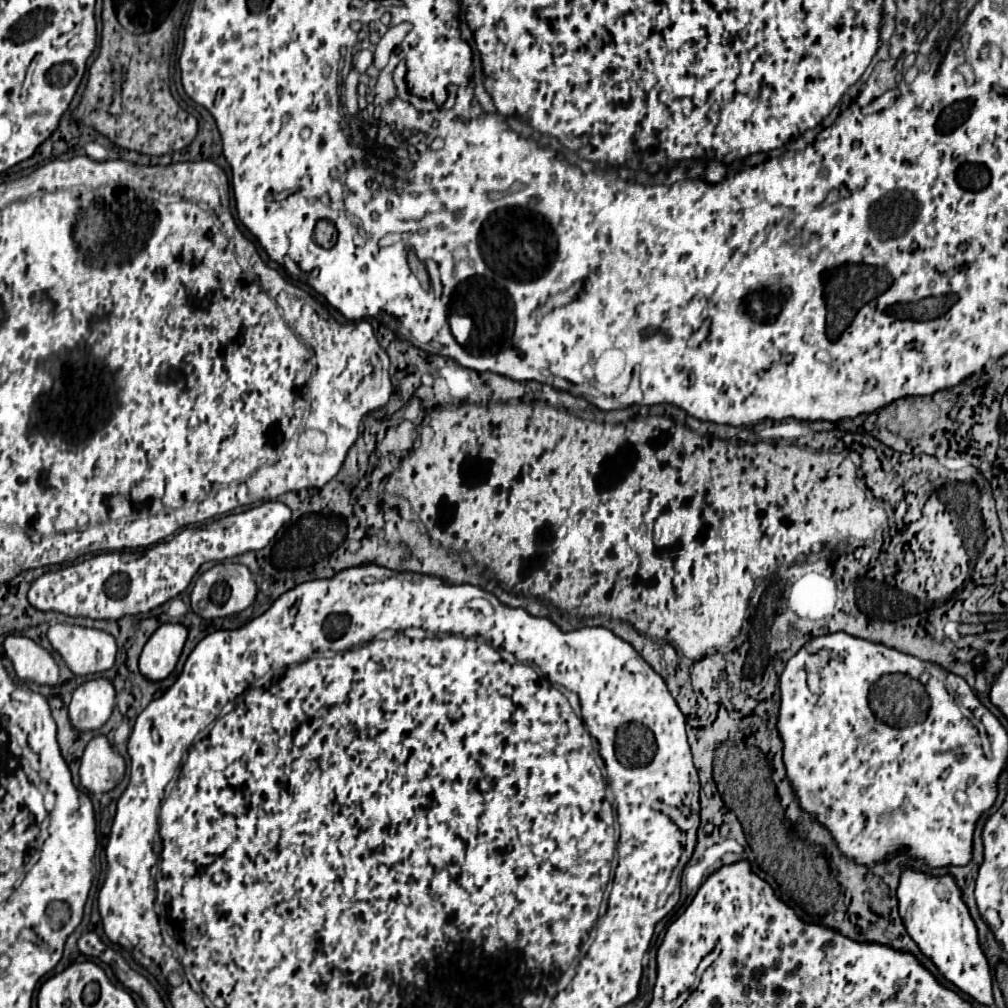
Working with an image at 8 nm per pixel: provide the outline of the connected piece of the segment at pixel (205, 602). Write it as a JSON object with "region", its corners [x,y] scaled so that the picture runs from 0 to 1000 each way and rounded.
{"region":[[[213,561],[195,574],[189,588],[189,604],[201,614],[227,612],[251,600],[253,592],[255,592],[255,580],[251,576],[249,566],[243,561]]]}

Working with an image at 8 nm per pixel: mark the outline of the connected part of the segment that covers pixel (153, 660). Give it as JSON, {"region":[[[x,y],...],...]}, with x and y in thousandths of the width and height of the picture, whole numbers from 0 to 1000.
{"region":[[[164,618],[160,620],[146,640],[142,642],[138,654],[138,666],[146,676],[158,678],[174,664],[180,644],[186,634],[186,624],[178,618]]]}

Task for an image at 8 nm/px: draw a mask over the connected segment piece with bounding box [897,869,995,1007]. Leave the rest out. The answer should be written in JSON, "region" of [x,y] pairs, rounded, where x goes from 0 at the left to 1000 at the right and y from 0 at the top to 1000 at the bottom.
{"region":[[[900,862],[894,868],[892,882],[892,910],[904,932],[910,936],[912,943],[922,949],[930,963],[951,983],[959,985],[971,997],[983,999],[985,979],[983,979],[983,963],[981,955],[971,939],[969,934],[969,920],[961,908],[959,898],[953,892],[953,884],[949,882],[943,868],[938,870],[924,870],[912,864]]]}

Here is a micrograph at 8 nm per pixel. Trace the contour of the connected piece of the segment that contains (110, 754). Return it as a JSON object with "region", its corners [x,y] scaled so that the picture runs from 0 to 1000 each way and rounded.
{"region":[[[102,729],[90,733],[80,751],[78,761],[80,779],[88,787],[106,787],[114,783],[122,771],[124,771],[124,755],[112,743],[112,739]]]}

